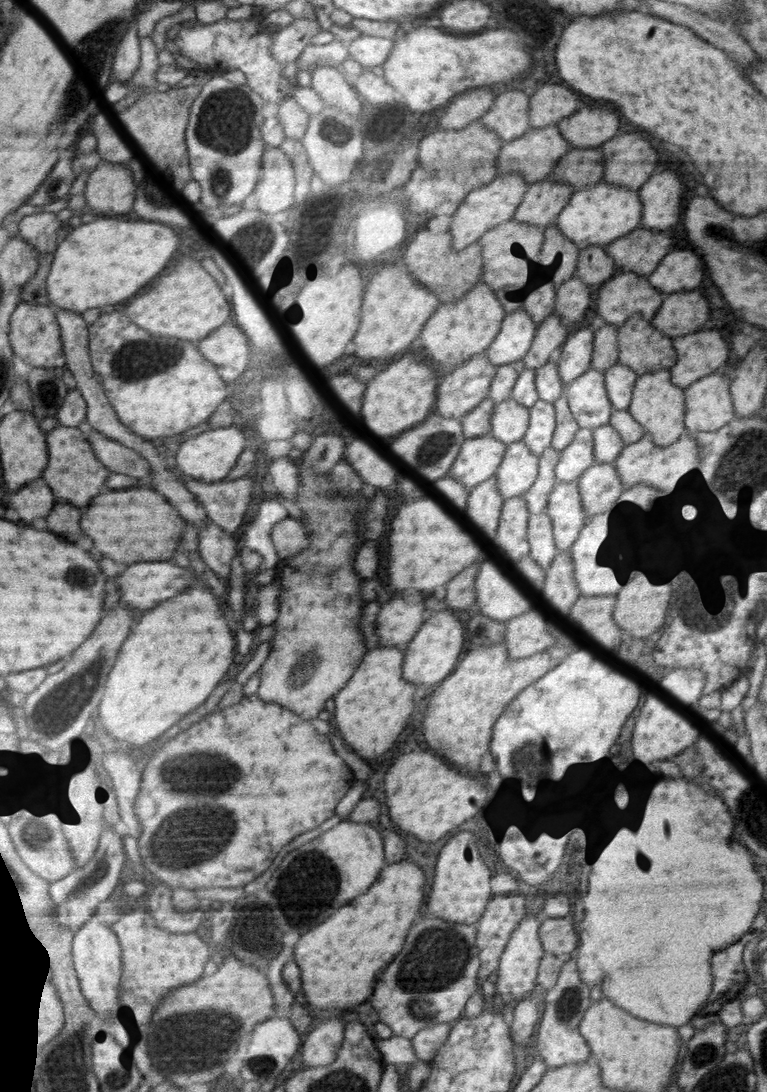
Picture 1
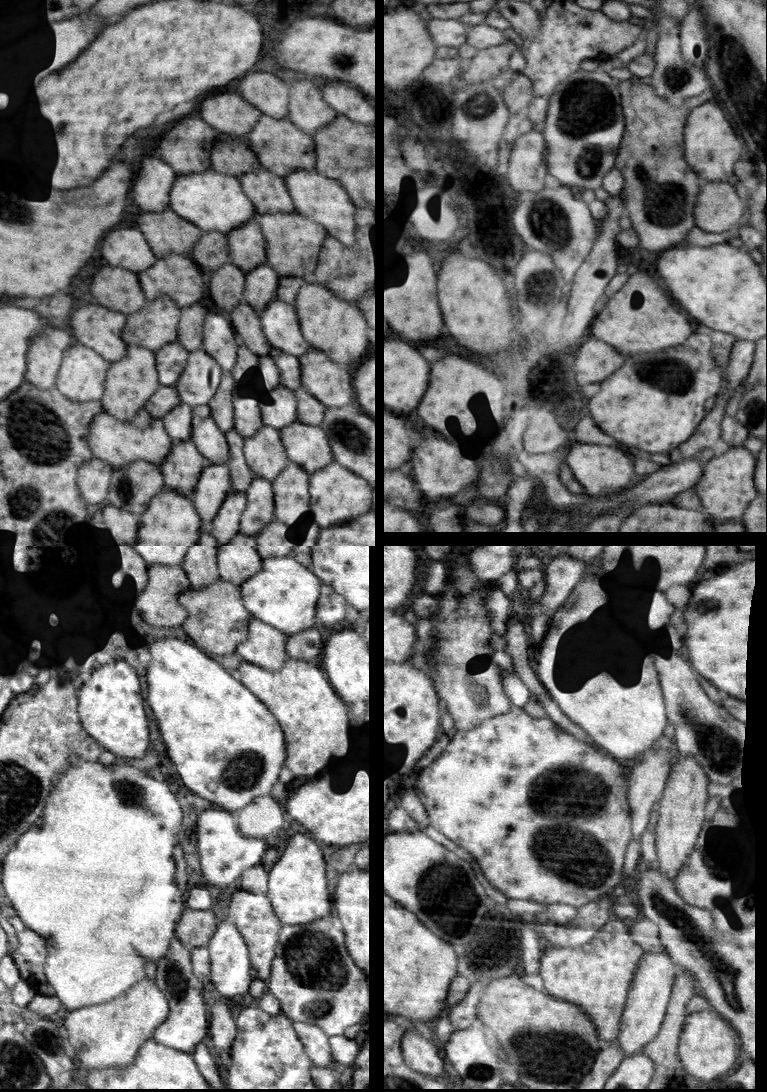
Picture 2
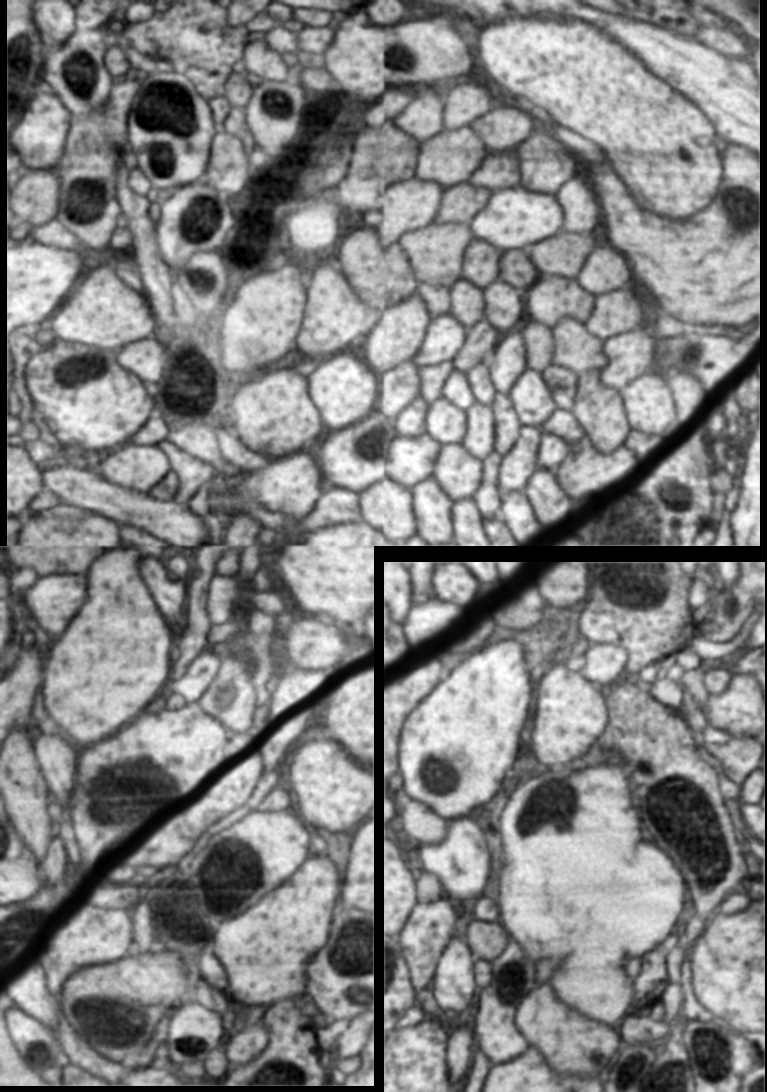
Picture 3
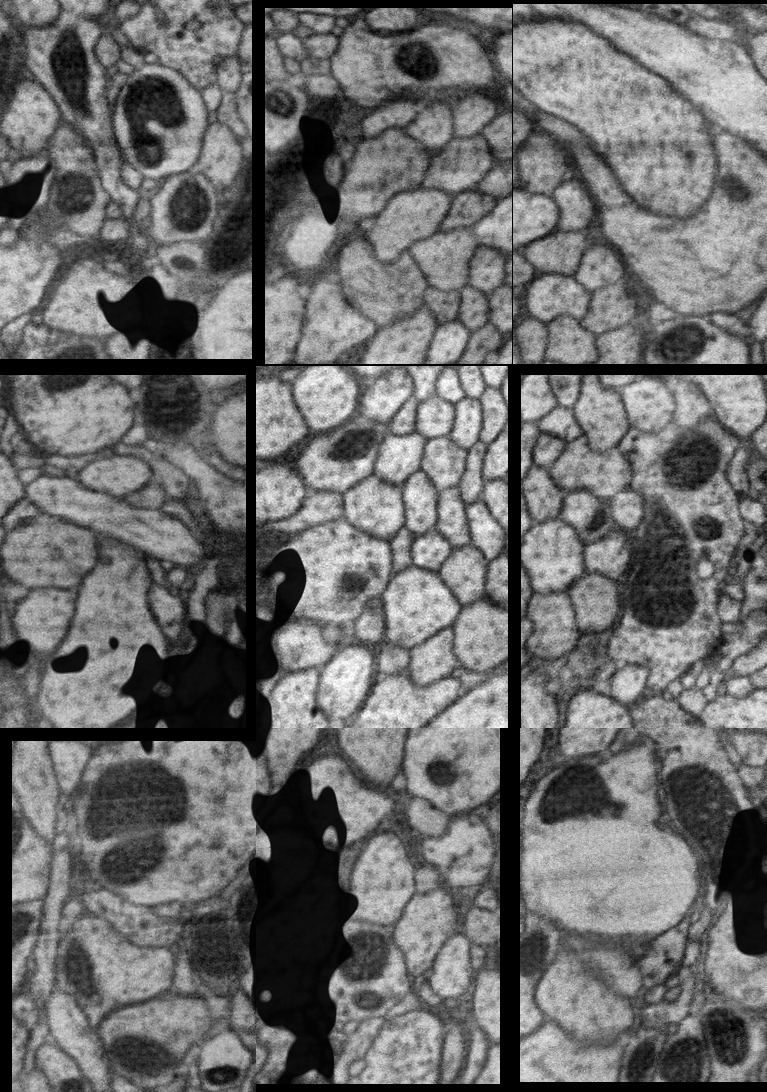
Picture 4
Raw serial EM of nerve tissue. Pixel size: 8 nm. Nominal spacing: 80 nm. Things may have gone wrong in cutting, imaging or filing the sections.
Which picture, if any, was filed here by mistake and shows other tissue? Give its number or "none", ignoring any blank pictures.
none

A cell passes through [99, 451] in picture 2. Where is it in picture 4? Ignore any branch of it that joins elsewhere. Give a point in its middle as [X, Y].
[607, 474]

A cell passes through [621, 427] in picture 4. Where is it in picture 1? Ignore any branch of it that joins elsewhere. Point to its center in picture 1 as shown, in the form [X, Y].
[656, 403]

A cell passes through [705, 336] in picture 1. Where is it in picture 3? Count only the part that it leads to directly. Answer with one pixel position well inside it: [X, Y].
[629, 355]

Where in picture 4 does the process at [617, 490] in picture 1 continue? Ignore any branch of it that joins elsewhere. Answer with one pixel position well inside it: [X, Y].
[546, 501]

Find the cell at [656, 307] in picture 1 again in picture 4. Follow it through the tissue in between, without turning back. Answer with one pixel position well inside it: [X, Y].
[549, 296]

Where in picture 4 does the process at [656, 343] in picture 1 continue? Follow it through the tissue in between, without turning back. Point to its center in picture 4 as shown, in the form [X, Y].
[569, 341]

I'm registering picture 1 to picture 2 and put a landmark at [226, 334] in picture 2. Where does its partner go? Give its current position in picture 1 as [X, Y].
[566, 356]

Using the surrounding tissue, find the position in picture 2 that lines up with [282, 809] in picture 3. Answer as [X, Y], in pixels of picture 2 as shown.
[397, 833]

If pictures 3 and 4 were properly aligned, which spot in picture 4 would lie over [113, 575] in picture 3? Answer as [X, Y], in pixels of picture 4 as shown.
[108, 586]

